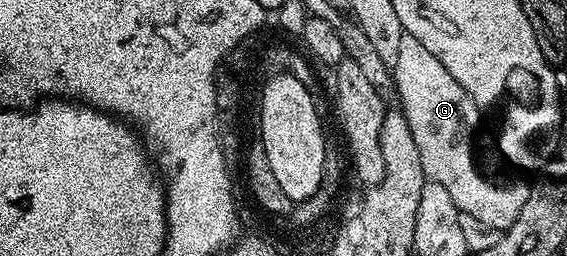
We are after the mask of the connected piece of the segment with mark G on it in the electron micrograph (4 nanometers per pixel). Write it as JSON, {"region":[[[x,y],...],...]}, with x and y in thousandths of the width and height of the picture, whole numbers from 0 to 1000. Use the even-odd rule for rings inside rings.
{"region":[[[713,137],[707,148],[711,188],[704,184],[700,207],[700,242],[693,258],[693,344],[700,363],[704,355],[702,402],[707,410],[707,434],[721,477],[721,508],[728,508],[728,555],[735,555],[735,586],[743,602],[746,637],[746,680],[755,707],[767,707],[785,727],[792,750],[794,773],[799,773],[802,809],[806,809],[818,848],[832,844],[845,875],[854,875],[859,891],[880,891],[892,898],[899,891],[901,871],[919,836],[919,820],[929,785],[933,746],[931,723],[921,719],[915,703],[899,703],[894,688],[885,688],[866,641],[852,629],[852,609],[845,598],[845,453],[848,426],[827,383],[824,355],[735,164],[735,148]]]}

